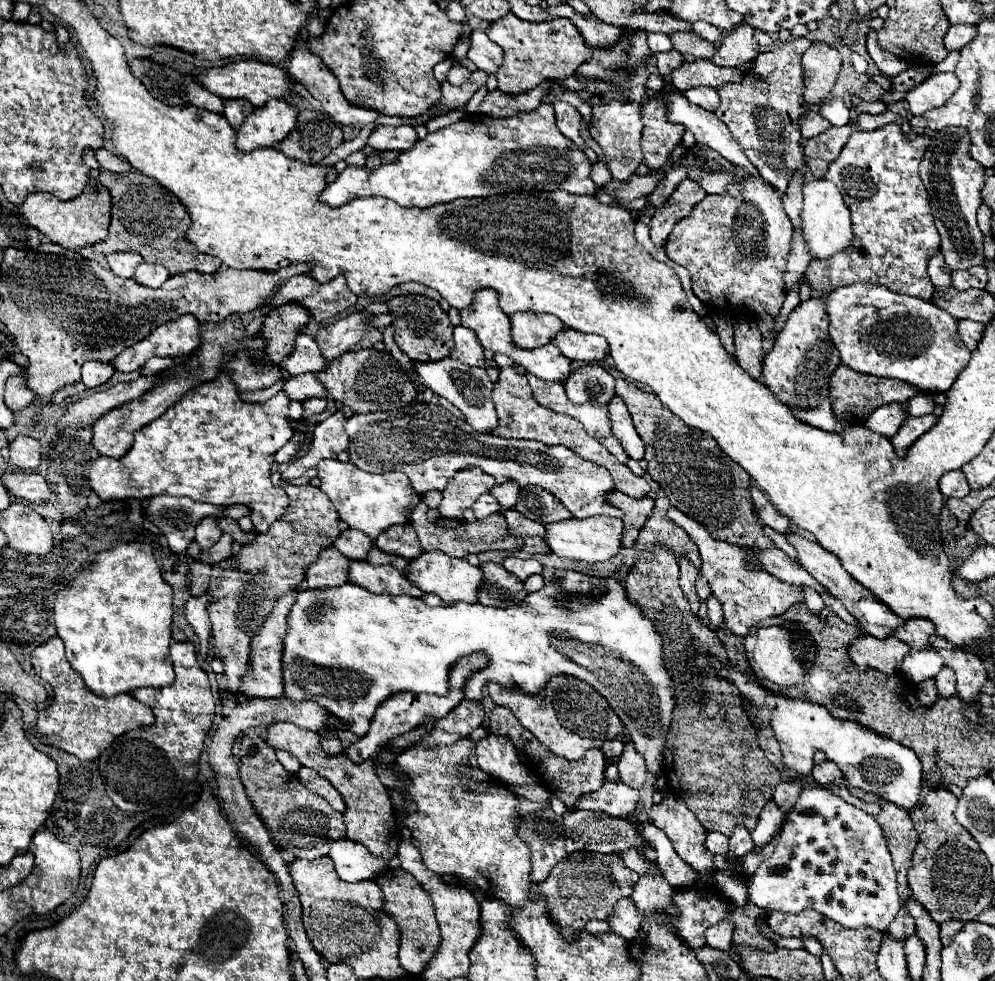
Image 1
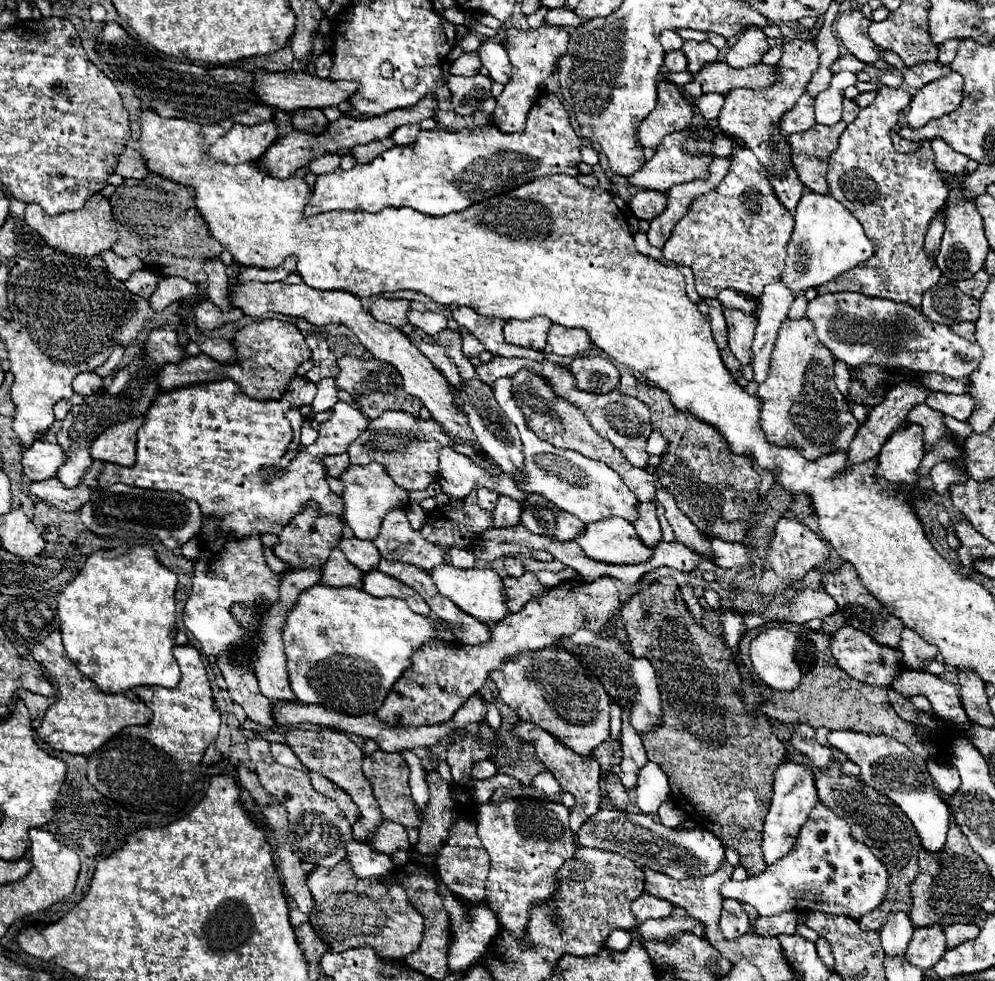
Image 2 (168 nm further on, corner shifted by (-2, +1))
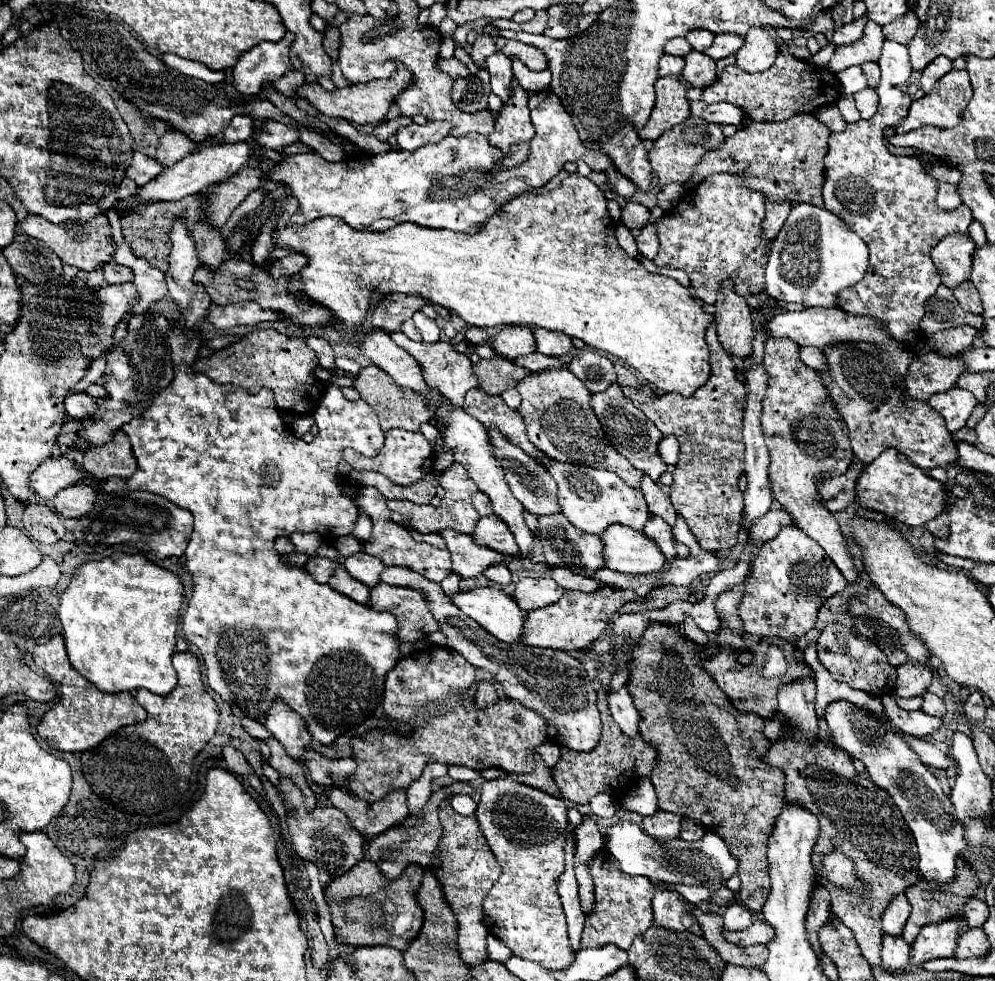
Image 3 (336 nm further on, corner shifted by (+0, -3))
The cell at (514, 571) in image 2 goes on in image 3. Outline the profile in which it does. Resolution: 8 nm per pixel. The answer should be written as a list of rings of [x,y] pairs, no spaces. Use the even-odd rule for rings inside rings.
[[[506,562],[494,563],[483,572],[485,577],[490,581],[500,585],[508,585],[511,583],[511,571]]]

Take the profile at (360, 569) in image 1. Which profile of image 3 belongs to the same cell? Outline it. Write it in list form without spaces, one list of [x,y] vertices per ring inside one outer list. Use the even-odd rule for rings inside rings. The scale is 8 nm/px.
[[[380,581],[370,589],[370,607],[378,611],[392,611],[398,617],[398,637],[404,643],[426,639],[430,633],[438,631],[438,621],[428,611],[420,591],[392,587]]]

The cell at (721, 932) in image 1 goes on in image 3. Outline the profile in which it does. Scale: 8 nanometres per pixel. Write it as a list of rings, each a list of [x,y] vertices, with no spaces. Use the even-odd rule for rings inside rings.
[[[730,903],[724,909],[724,929],[726,931],[742,931],[754,921],[754,915],[740,903]]]

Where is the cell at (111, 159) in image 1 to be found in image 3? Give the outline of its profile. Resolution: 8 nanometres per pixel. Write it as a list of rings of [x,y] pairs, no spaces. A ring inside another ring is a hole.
[[[138,151],[132,157],[130,167],[124,171],[124,175],[128,179],[132,179],[138,187],[144,187],[146,183],[150,183],[150,179],[156,179],[160,173],[162,173],[162,167],[154,159],[150,159]]]

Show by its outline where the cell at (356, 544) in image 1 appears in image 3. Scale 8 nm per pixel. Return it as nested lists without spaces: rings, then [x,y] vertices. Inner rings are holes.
[[[364,551],[346,557],[344,559],[344,567],[346,567],[346,571],[354,579],[362,581],[368,587],[372,587],[372,585],[376,585],[380,581],[380,573],[384,569],[384,565],[382,565],[380,559],[374,559],[372,555],[366,555]]]

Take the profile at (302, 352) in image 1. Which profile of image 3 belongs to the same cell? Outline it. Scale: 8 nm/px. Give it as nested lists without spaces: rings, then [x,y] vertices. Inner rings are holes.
[[[308,337],[306,343],[308,343],[308,347],[312,347],[312,349],[316,351],[316,355],[318,355],[318,363],[320,363],[324,369],[328,369],[328,371],[336,369],[332,347],[330,347],[324,339],[320,339],[320,337]]]

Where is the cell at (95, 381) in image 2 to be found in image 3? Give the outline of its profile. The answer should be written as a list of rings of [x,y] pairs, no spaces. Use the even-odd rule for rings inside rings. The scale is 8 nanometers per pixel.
[[[86,391],[80,393],[70,393],[66,397],[66,411],[72,419],[84,419],[88,415],[94,415],[96,411],[96,399],[88,395]]]

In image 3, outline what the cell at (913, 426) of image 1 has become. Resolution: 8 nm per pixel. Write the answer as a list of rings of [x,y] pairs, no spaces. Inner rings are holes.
[[[892,447],[882,451],[882,455],[878,459],[874,459],[870,465],[866,465],[866,469],[862,471],[858,485],[856,485],[856,495],[860,505],[886,513],[894,519],[898,519],[900,523],[906,525],[926,525],[930,519],[934,519],[938,513],[942,513],[944,509],[944,495],[946,489],[942,491],[942,483],[932,479],[930,475],[924,475],[924,471],[920,467],[914,467],[910,463],[910,459],[906,459],[906,455],[902,455],[900,451],[894,451]]]

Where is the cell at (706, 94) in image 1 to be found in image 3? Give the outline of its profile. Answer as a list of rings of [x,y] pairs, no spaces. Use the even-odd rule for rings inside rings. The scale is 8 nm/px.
[[[714,103],[714,105],[706,105],[704,109],[704,119],[708,123],[718,123],[718,125],[740,125],[742,123],[742,113],[738,107],[730,105],[730,103]]]

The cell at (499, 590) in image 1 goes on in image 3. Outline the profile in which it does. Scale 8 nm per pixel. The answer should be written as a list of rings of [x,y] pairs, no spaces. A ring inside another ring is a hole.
[[[520,579],[514,587],[514,601],[518,603],[518,607],[522,611],[530,611],[530,609],[538,609],[538,607],[546,607],[550,603],[556,603],[562,597],[564,589],[558,587],[554,583],[554,579]]]

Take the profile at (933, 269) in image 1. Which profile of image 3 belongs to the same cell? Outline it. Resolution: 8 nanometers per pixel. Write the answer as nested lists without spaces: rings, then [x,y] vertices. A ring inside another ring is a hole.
[[[940,183],[938,185],[938,199],[936,205],[944,211],[954,211],[962,205],[962,197],[958,195],[958,185],[950,185],[950,183]]]

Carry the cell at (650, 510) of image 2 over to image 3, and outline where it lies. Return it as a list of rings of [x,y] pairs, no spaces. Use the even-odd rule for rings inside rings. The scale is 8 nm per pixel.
[[[650,515],[648,523],[646,523],[646,527],[642,531],[644,531],[644,535],[648,535],[658,545],[658,549],[666,555],[666,559],[676,557],[672,527],[668,523],[664,523],[662,519],[658,519],[658,515]]]

